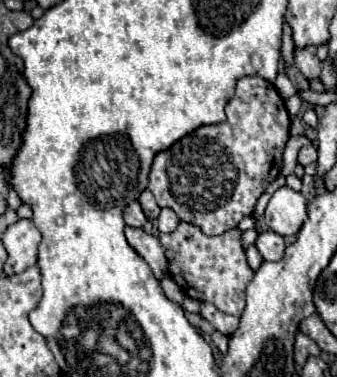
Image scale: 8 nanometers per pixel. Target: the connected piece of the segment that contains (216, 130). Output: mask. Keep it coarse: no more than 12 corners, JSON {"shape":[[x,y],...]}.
{"shape":[[248,75],[226,121],[156,155],[148,189],[206,235],[250,217],[290,115]]}

